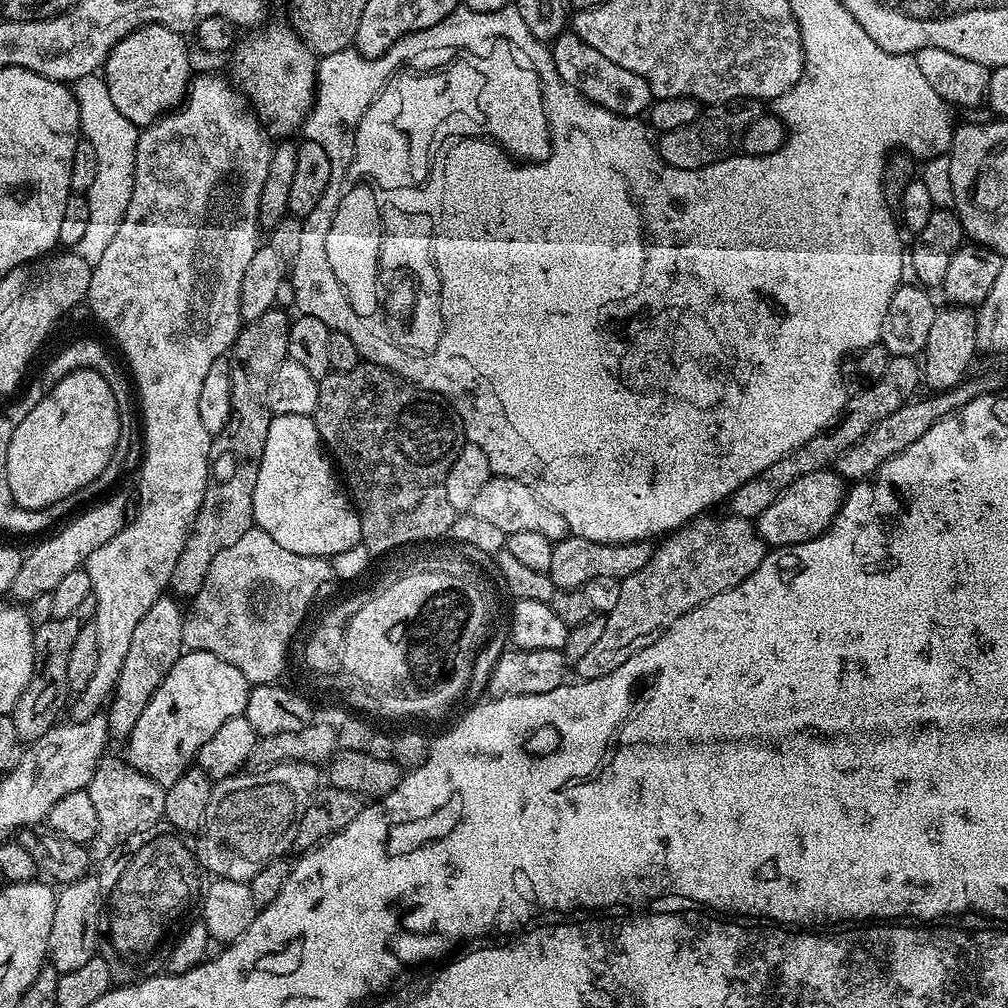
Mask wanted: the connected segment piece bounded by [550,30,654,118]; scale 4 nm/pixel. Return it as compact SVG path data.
M565 30L557 40L551 41L550 51L560 77L577 88L581 96L585 96L590 102L619 116L637 118L643 117L651 108L654 97L648 83L638 78L638 74L618 66L618 62L610 62L606 54L598 54L594 46L582 42L582 38L578 38L575 32Z

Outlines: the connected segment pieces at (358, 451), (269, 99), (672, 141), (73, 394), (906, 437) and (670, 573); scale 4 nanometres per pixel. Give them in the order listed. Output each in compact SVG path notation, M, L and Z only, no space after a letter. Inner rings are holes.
M362 362L358 366L354 366L354 370L349 372L331 371L319 380L318 406L314 413L314 419L320 435L320 443L324 445L330 453L331 459L338 465L339 471L342 473L343 483L350 493L350 499L360 519L360 543L384 549L388 548L388 545L396 544L396 541L416 540L416 537L430 539L431 536L434 536L436 539L441 539L447 535L448 531L451 531L452 523L455 522L458 513L446 499L446 474L450 474L450 466L454 466L454 458L458 458L460 449L464 447L466 441L464 438L464 421L449 401L442 396L437 396L435 392L428 392L408 380L403 380L401 376L386 370L382 366Z
M268 22L241 35L230 59L231 83L248 101L269 137L288 138L291 132L299 133L308 111L312 109L312 99L316 97L318 60L291 27L275 28Z
M742 100L708 106L703 109L702 118L682 130L670 130L658 140L660 157L670 166L682 170L698 170L719 160L727 160L744 142L744 135L750 126L762 115L762 104L758 100Z
M79 368L43 395L33 408L25 411L6 450L10 494L18 506L30 510L41 510L94 482L122 444L122 409L102 374Z
M988 372L985 376L974 376L962 380L959 384L939 394L928 395L930 397L926 400L913 398L898 410L894 410L894 414L886 414L886 418L882 418L878 426L871 428L858 442L854 442L854 446L850 446L850 450L846 450L846 454L838 457L834 465L835 471L848 482L865 480L878 470L878 466L882 466L887 460L894 458L902 450L906 450L906 446L918 442L918 438L922 438L922 434L930 430L930 426L934 426L936 422L946 418L950 413L957 412L962 406L966 406L966 402L1001 391L1005 387L1003 378L996 372Z
M704 514L685 524L653 551L650 562L638 574L620 581L622 595L614 610L604 616L606 630L602 630L598 643L583 658L574 661L574 672L579 679L602 678L610 670L618 670L626 658L658 642L660 635L674 626L682 614L702 606L714 594L738 586L738 582L758 570L766 555L765 542L751 519L731 515L715 520L712 514Z

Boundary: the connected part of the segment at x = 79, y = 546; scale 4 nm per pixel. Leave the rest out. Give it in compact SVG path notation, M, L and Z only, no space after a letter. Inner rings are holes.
M116 496L113 500L106 499L85 507L83 511L73 515L63 525L65 528L61 532L53 531L48 536L53 535L49 540L42 541L37 548L26 552L18 566L18 574L14 574L14 582L10 589L11 599L16 599L13 601L27 602L43 592L51 593L65 574L70 574L70 570L84 568L90 554L94 554L94 550L98 550L98 546L106 546L106 542L110 542L110 538L114 538L114 534L123 530L126 523L123 498ZM92 506L93 508L90 508Z

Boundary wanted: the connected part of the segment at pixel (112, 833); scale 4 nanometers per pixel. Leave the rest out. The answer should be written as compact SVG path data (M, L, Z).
M101 759L94 770L94 778L90 778L86 791L90 794L90 802L98 813L98 836L108 844L119 846L147 828L155 828L164 820L165 785L154 782L143 776L127 759Z

